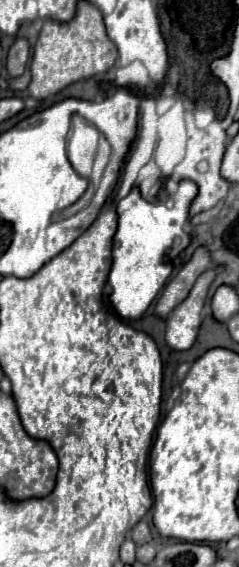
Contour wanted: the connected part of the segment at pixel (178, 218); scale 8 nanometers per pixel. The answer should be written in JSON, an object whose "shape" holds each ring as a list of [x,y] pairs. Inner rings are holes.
{"shape":[[[184,180],[180,182],[176,194],[172,196],[174,206],[166,208],[162,204],[150,204],[140,198],[138,188],[132,188],[132,192],[118,200],[116,214],[118,214],[118,230],[114,236],[114,264],[108,274],[108,284],[112,286],[112,292],[108,296],[112,308],[116,314],[124,320],[136,320],[140,318],[152,300],[158,296],[162,286],[166,284],[172,264],[164,262],[176,258],[188,244],[190,236],[184,232],[184,226],[188,222],[188,208],[194,200],[198,188],[194,182]]]}

